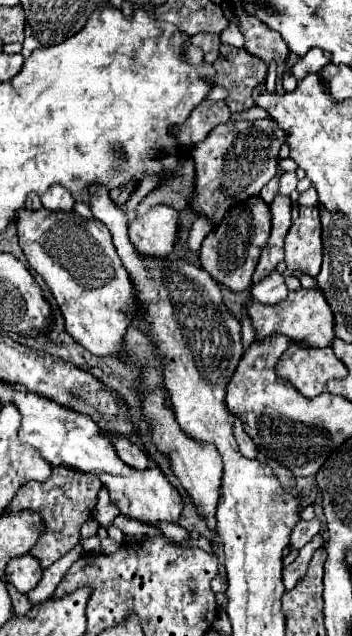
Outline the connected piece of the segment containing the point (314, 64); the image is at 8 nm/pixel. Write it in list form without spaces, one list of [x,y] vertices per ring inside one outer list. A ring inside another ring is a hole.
[[[312,48],[309,50],[309,54],[305,54],[303,58],[299,58],[299,60],[295,62],[295,68],[291,68],[291,74],[293,74],[297,80],[303,80],[307,74],[319,72],[327,62],[329,62],[329,57],[323,50]]]

